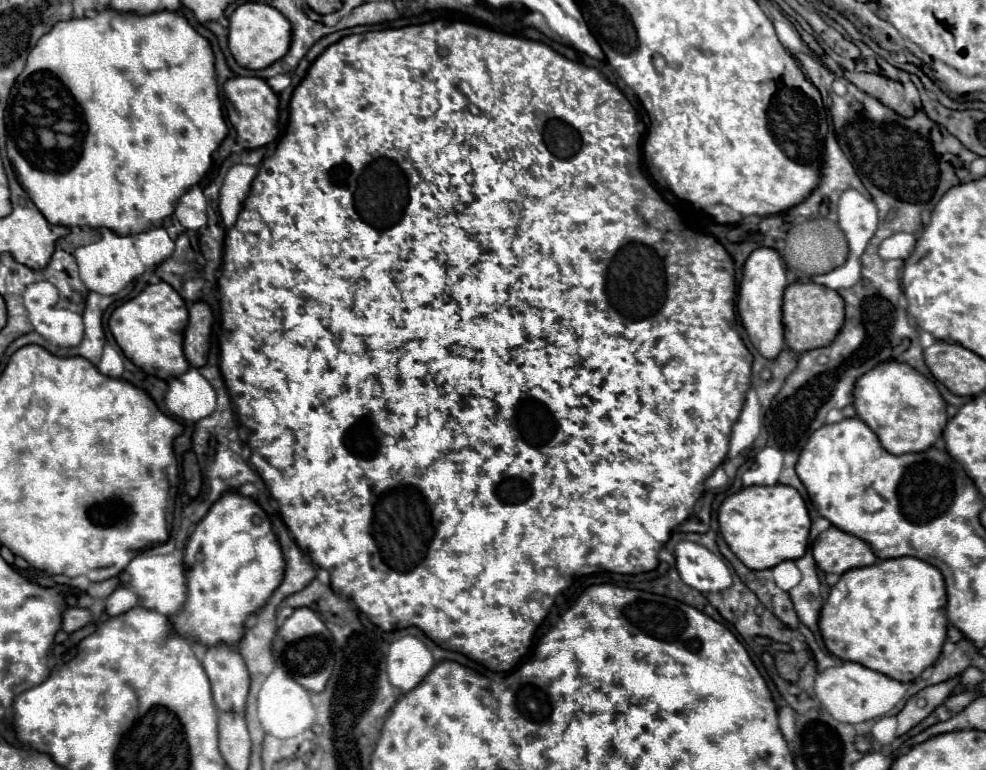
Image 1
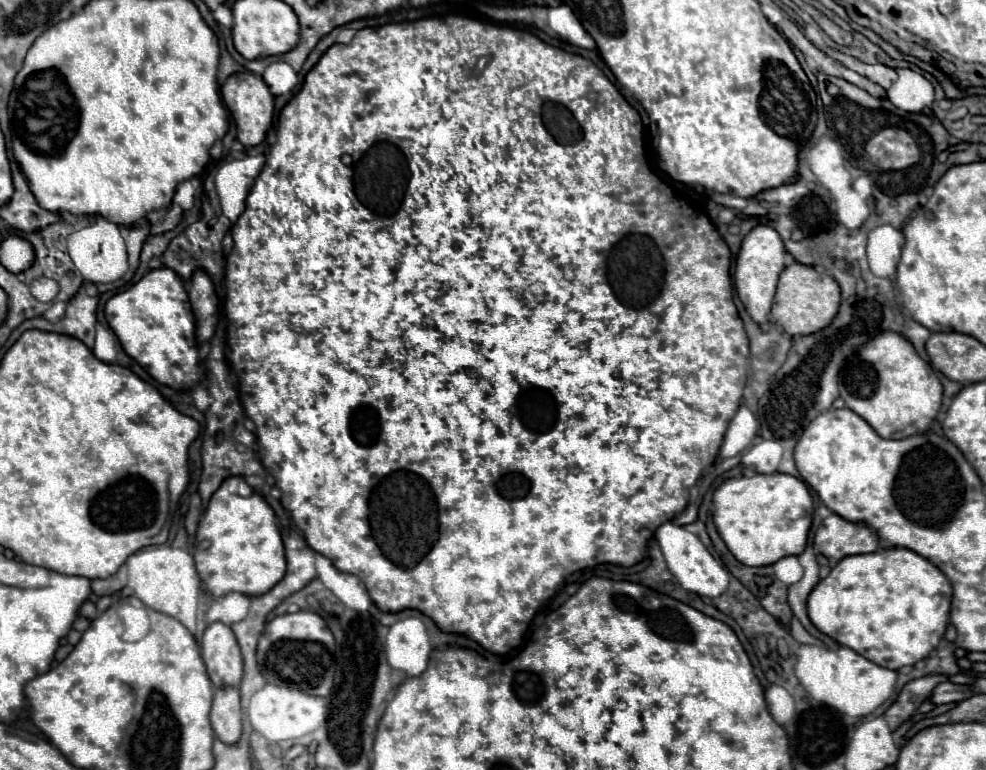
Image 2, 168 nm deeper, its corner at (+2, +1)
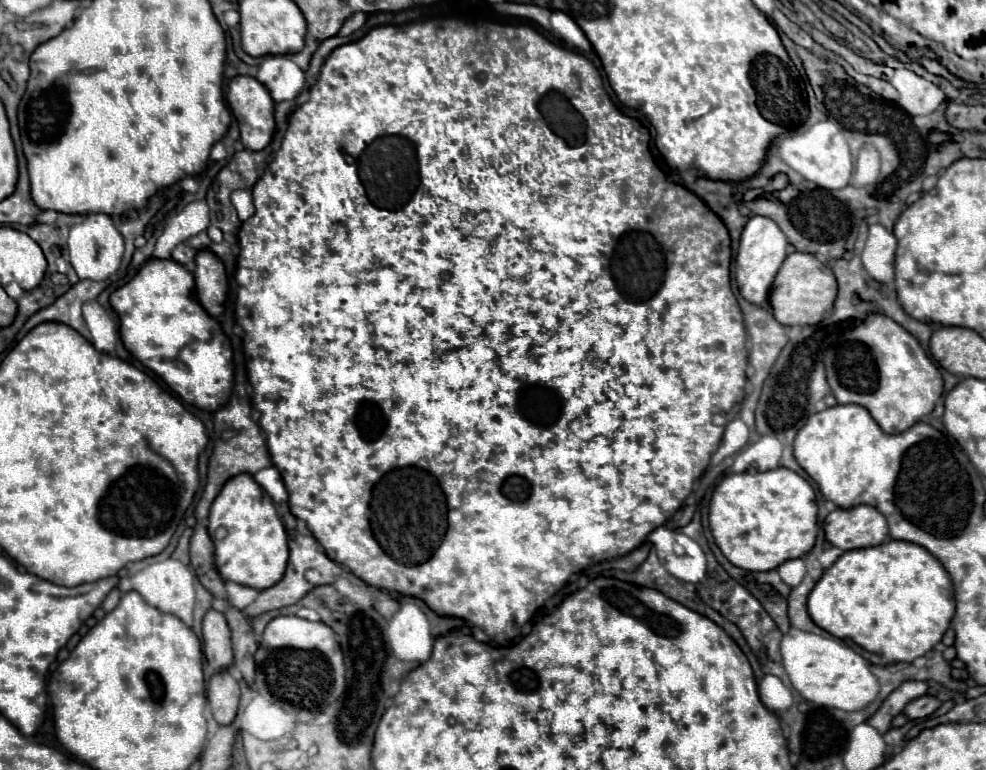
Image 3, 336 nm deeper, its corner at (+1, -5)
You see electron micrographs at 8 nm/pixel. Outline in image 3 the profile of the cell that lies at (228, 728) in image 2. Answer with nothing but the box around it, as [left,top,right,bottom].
[208,672,240,726]

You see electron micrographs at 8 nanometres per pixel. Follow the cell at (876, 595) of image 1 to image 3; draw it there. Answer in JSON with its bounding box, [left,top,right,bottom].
[808,540,954,664]

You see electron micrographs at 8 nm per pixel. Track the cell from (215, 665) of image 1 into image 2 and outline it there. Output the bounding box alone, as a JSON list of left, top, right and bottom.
[201,622,243,688]

